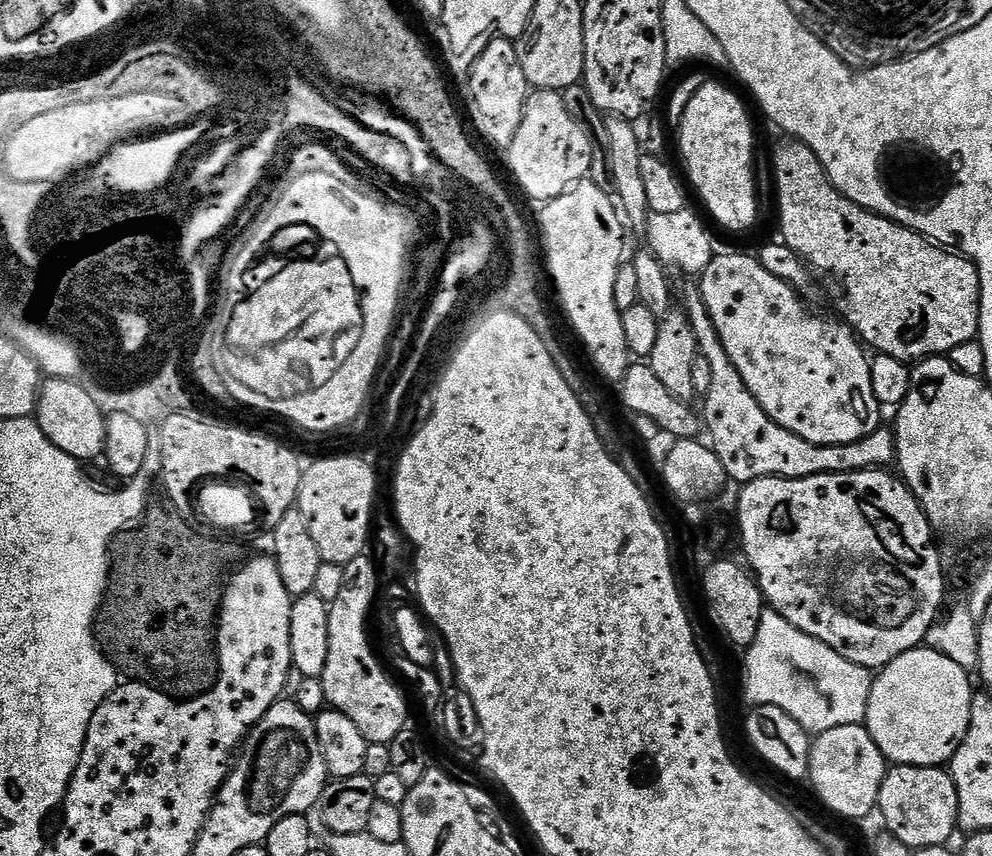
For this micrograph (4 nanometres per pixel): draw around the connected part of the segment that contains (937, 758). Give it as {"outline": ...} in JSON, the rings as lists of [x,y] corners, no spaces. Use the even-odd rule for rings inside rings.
{"outline":[[[927,646],[912,648],[879,669],[870,690],[866,727],[878,750],[882,750],[885,761],[893,765],[909,764],[919,768],[939,768],[951,761],[952,755],[966,738],[966,730],[970,730],[974,689],[968,676],[969,669],[958,666],[958,662]]]}

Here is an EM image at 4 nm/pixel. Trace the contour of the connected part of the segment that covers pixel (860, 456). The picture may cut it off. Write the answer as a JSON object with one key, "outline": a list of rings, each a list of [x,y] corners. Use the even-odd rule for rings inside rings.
{"outline":[[[688,282],[678,288],[678,304],[690,326],[694,330],[694,338],[699,359],[708,367],[708,389],[703,389],[704,412],[702,408],[702,428],[708,437],[707,443],[718,456],[729,481],[737,480],[737,485],[749,484],[751,480],[767,476],[781,476],[787,480],[810,478],[818,474],[831,472],[861,472],[867,468],[883,469],[896,459],[896,438],[891,427],[881,426],[866,438],[849,444],[822,446],[814,442],[806,442],[806,438],[798,438],[790,430],[778,426],[758,406],[758,402],[750,394],[748,383],[738,374],[738,366],[730,358],[727,346],[720,341],[718,330],[714,330],[714,322],[706,310],[706,302],[700,293],[700,285]]]}

